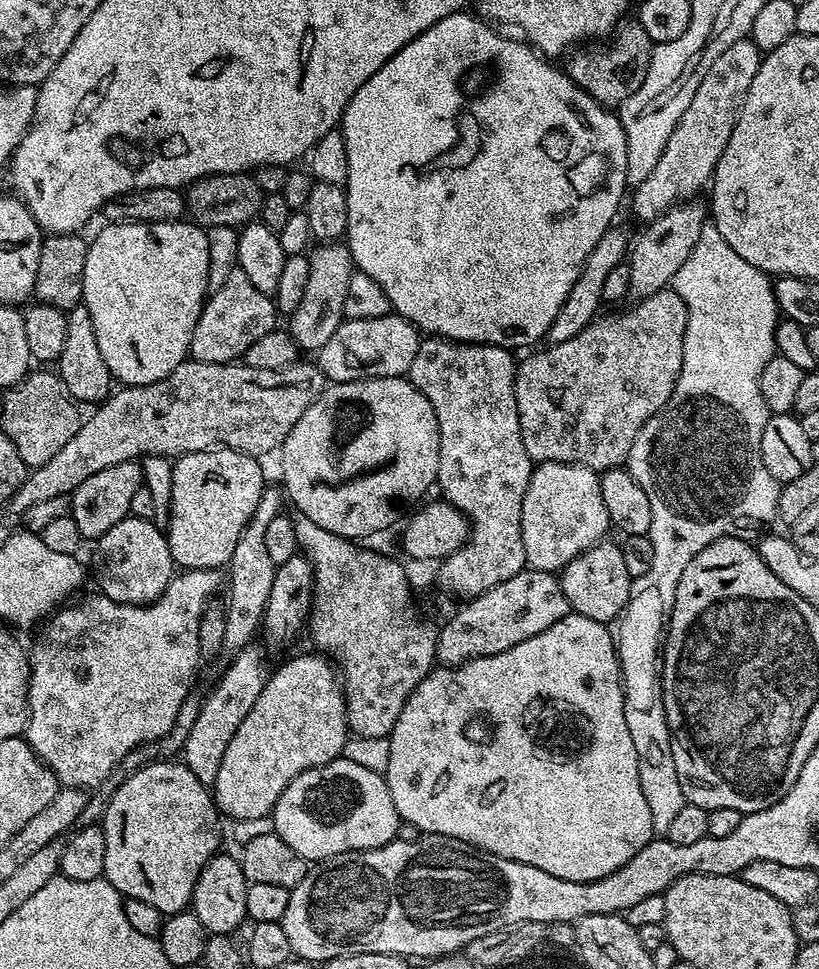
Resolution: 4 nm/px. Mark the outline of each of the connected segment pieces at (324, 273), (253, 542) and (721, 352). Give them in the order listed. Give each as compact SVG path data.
M344 242L317 243L307 253L307 257L310 262L310 279L306 282L306 295L302 297L302 302L298 302L298 310L294 310L287 317L286 328L294 338L297 349L319 350L326 346L326 342L330 342L330 334L334 334L334 330L338 330L338 326L345 319L346 290L354 265L347 243Z
M265 487L262 498L258 498L258 506L254 506L254 514L250 522L238 534L238 543L234 546L234 554L230 554L230 562L226 565L226 592L228 588L228 604L224 608L224 647L223 651L235 654L253 641L252 636L261 631L266 598L270 598L270 586L274 582L276 563L270 558L266 547L266 530L273 518L282 514L280 508L286 504L286 496L279 487Z
M709 222L705 224L702 234L698 234L698 243L694 246L694 250L690 250L690 258L686 258L686 262L682 262L682 270L678 270L678 274L672 280L671 287L680 295L682 302L688 307L682 370L680 371L678 382L672 391L671 398L664 403L664 408L657 416L645 422L642 430L638 430L638 438L634 438L634 446L630 450L626 465L628 473L635 478L638 486L642 486L642 490L646 490L646 498L650 498L650 530L647 535L654 546L654 559L652 565L650 565L650 571L642 574L642 578L633 580L630 598L614 624L616 657L620 659L620 682L624 686L626 726L630 730L630 738L634 738L634 750L638 750L638 782L642 782L642 795L646 798L646 807L650 810L652 831L656 834L666 834L670 830L670 822L680 813L682 806L686 802L682 794L682 782L678 782L678 770L674 770L672 739L670 738L668 723L666 722L664 691L660 685L664 633L668 631L668 617L672 615L678 581L682 579L682 570L686 570L686 566L690 566L690 562L697 554L702 550L706 550L706 546L710 546L710 542L714 542L719 536L729 535L735 529L732 527L739 520L775 521L777 519L776 511L778 510L778 498L780 497L781 490L781 485L772 477L770 470L766 470L766 466L760 457L762 430L766 426L770 415L766 402L762 398L760 379L762 378L762 370L766 366L766 362L770 362L770 358L776 352L776 329L778 321L782 316L780 309L776 306L776 289L773 281L767 272L750 266L750 262L746 262L746 258L742 258L736 253L726 242L726 238L722 238L722 234L718 234L715 224Z

